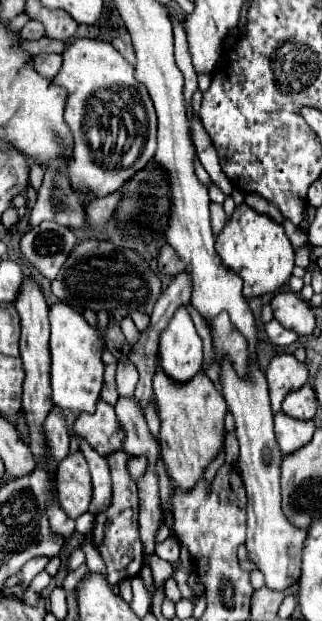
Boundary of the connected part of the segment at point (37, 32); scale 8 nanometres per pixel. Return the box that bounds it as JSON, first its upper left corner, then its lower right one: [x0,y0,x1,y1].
[22,21,46,41]

